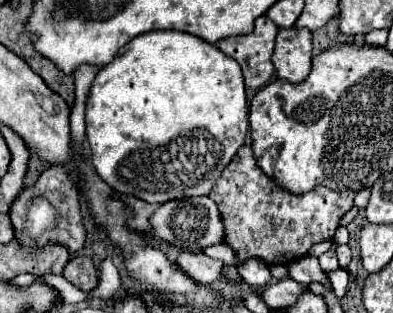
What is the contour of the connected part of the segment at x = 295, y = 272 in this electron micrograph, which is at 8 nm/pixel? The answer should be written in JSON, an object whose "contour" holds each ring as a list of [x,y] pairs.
{"contour":[[[304,255],[302,259],[297,259],[288,264],[289,277],[294,279],[302,285],[310,285],[312,281],[318,281],[322,283],[324,287],[330,287],[318,259],[310,257],[310,255]]]}

